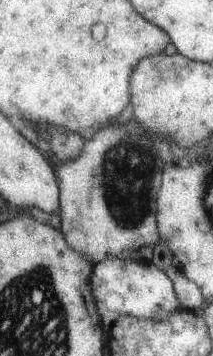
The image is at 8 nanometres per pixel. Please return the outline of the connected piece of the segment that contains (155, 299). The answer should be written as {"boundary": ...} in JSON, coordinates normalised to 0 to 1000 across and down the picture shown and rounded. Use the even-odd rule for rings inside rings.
{"boundary":[[[507,722],[441,747],[427,806],[498,935],[526,927],[573,885],[676,899],[779,902],[854,865],[822,795],[784,761],[704,728],[634,733]]]}

